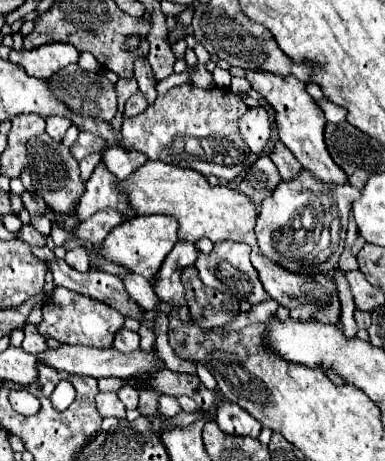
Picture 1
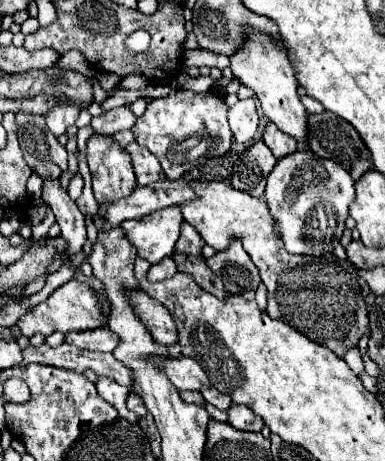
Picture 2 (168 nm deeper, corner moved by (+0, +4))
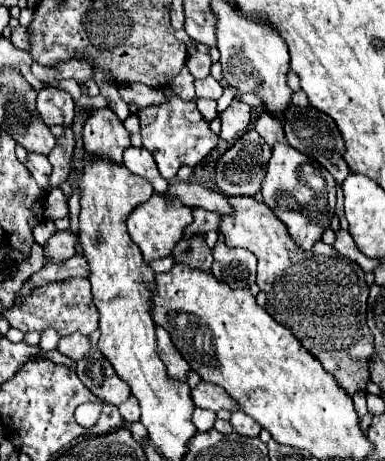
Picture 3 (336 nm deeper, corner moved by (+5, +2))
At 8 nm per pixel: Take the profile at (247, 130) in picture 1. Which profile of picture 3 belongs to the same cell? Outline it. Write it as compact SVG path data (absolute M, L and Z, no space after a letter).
M235 97L233 103L225 111L219 113L219 119L221 119L219 137L233 143L239 135L243 135L247 131L249 121L251 121L251 107Z

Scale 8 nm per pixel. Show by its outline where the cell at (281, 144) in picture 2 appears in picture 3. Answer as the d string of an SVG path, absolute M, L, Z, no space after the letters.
M263 111L257 119L255 119L255 129L259 131L259 135L263 135L263 139L269 145L275 145L279 141L285 141L285 133L283 133L283 123L281 119L277 119L275 115L271 115L269 111Z

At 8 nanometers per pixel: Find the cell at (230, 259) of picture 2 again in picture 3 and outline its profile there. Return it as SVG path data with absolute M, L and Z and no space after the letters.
M219 235L217 245L213 247L213 275L231 285L233 289L243 289L255 283L255 255L247 249L231 249L225 245L223 235Z

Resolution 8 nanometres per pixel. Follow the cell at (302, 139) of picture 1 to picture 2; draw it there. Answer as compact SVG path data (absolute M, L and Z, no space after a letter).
M250 31L248 43L230 59L230 69L232 73L248 85L254 93L256 99L262 105L264 115L286 135L292 135L292 139L298 141L298 147L308 151L308 111L300 101L298 95L298 81L294 77L294 67L284 51L284 47L278 47L274 41L270 41L266 35Z

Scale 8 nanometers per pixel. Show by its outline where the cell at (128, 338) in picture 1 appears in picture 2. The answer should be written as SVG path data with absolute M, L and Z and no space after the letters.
M102 327L100 331L84 331L84 333L66 333L66 343L72 343L80 349L88 351L100 351L110 353L118 347L120 337L112 333L108 327Z

